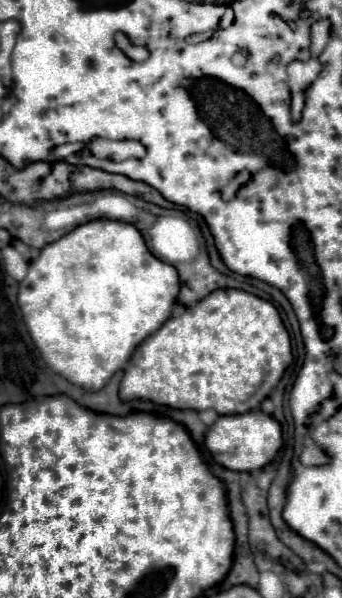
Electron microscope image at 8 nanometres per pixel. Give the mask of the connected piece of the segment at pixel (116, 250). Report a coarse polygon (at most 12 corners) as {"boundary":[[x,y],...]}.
{"boundary":[[135,224],[47,244],[19,309],[97,392],[161,328],[177,270]]}

